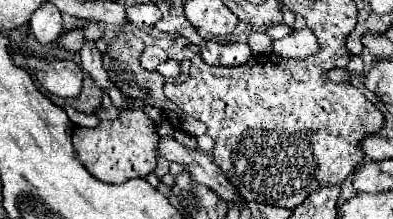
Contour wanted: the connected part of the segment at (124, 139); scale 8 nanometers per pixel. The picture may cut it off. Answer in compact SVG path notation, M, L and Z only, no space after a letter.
M121 112L117 120L105 120L97 128L75 128L73 146L81 164L107 184L123 184L131 178L147 178L157 166L157 132L145 112Z

